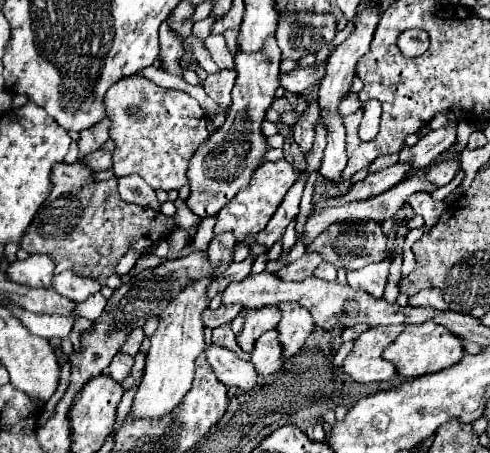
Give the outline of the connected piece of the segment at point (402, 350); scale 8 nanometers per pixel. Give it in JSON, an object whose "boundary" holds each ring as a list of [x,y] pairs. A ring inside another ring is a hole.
{"boundary":[[[427,320],[425,324],[405,326],[405,330],[395,338],[395,342],[383,352],[383,358],[391,360],[397,366],[397,372],[403,376],[423,376],[445,370],[457,364],[461,356],[465,356],[463,340],[459,336],[453,336],[445,326],[437,324],[435,320]]]}

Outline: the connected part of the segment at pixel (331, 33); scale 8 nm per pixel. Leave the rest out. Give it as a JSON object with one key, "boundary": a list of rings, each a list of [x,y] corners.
{"boundary":[[[287,14],[279,18],[277,42],[283,60],[299,60],[307,52],[321,50],[337,34],[337,20],[333,14]]]}

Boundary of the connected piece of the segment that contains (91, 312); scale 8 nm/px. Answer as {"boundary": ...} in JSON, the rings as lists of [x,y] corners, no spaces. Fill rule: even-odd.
{"boundary":[[[97,292],[97,294],[89,296],[85,302],[77,304],[77,316],[89,318],[89,320],[97,320],[101,316],[103,308],[105,308],[105,298]]]}

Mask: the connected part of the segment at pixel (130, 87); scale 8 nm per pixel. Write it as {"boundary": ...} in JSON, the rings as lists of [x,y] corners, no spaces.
{"boundary":[[[129,76],[125,80],[119,80],[109,88],[105,94],[105,112],[113,120],[111,124],[111,138],[115,140],[117,148],[113,152],[113,170],[115,176],[127,176],[127,174],[139,174],[151,188],[161,190],[179,190],[187,184],[187,166],[193,156],[193,152],[199,148],[199,144],[209,136],[207,132],[207,114],[199,106],[195,98],[191,98],[183,90],[165,90],[157,86],[155,82],[143,78],[143,76]]]}

